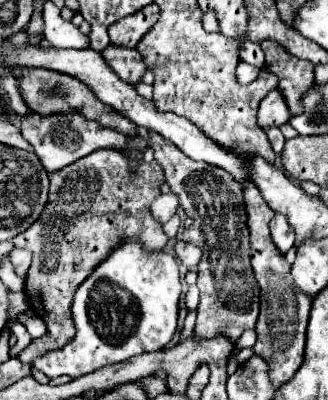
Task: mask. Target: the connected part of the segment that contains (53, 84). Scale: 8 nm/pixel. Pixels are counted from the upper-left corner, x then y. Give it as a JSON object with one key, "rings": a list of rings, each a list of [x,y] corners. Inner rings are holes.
{"rings":[[[23,70],[21,74],[21,80],[19,80],[19,90],[23,94],[23,100],[25,104],[31,108],[31,112],[37,112],[37,114],[57,114],[57,112],[71,112],[73,108],[77,108],[79,114],[83,114],[85,118],[89,120],[99,120],[103,126],[107,128],[113,128],[113,130],[119,130],[127,136],[135,136],[137,134],[137,126],[125,118],[123,114],[111,110],[111,106],[103,106],[95,94],[91,94],[91,90],[87,90],[87,86],[83,86],[83,82],[79,82],[77,78],[71,78],[71,76],[63,76],[59,72],[51,72],[51,70]]]}

